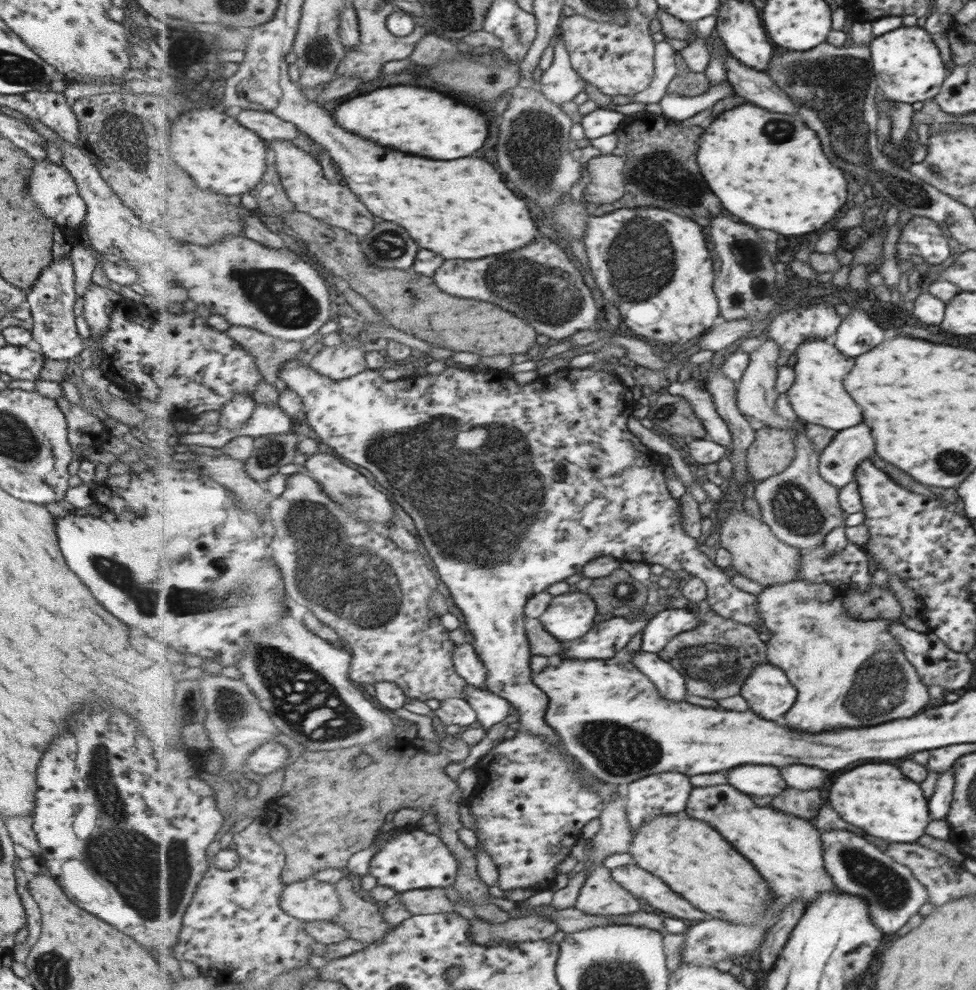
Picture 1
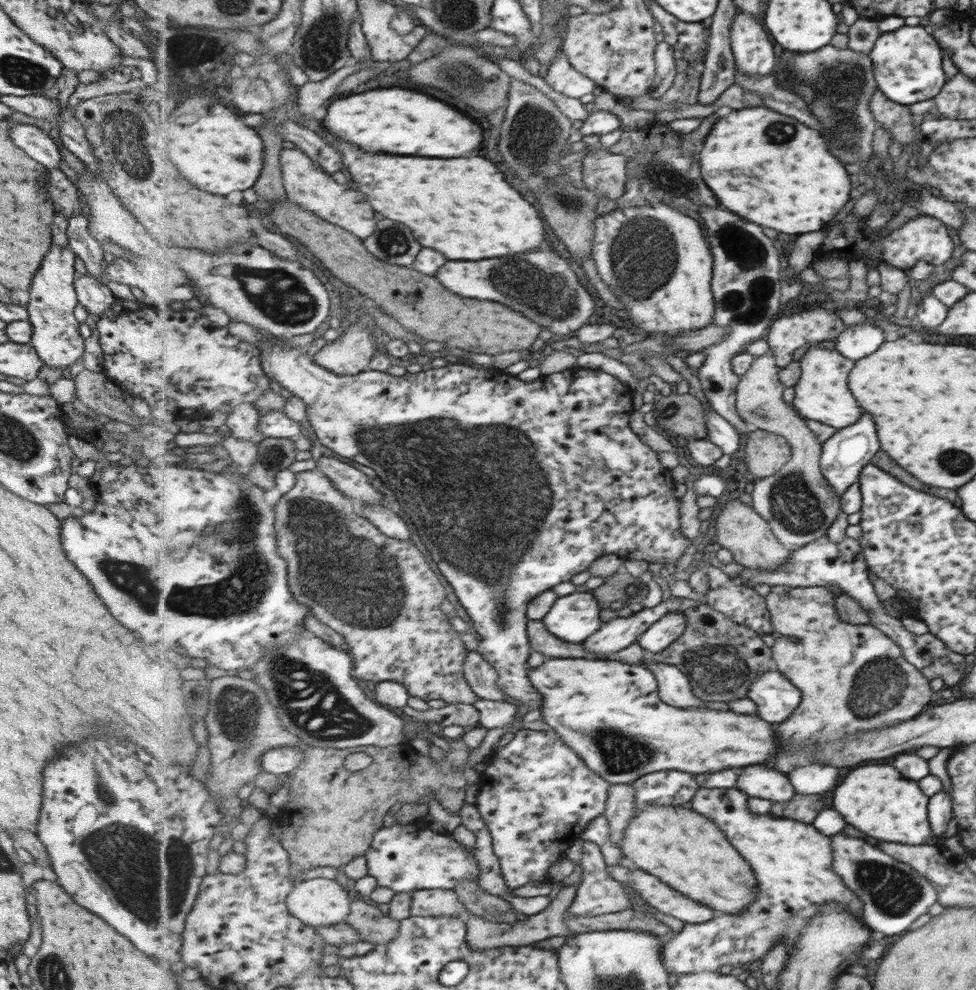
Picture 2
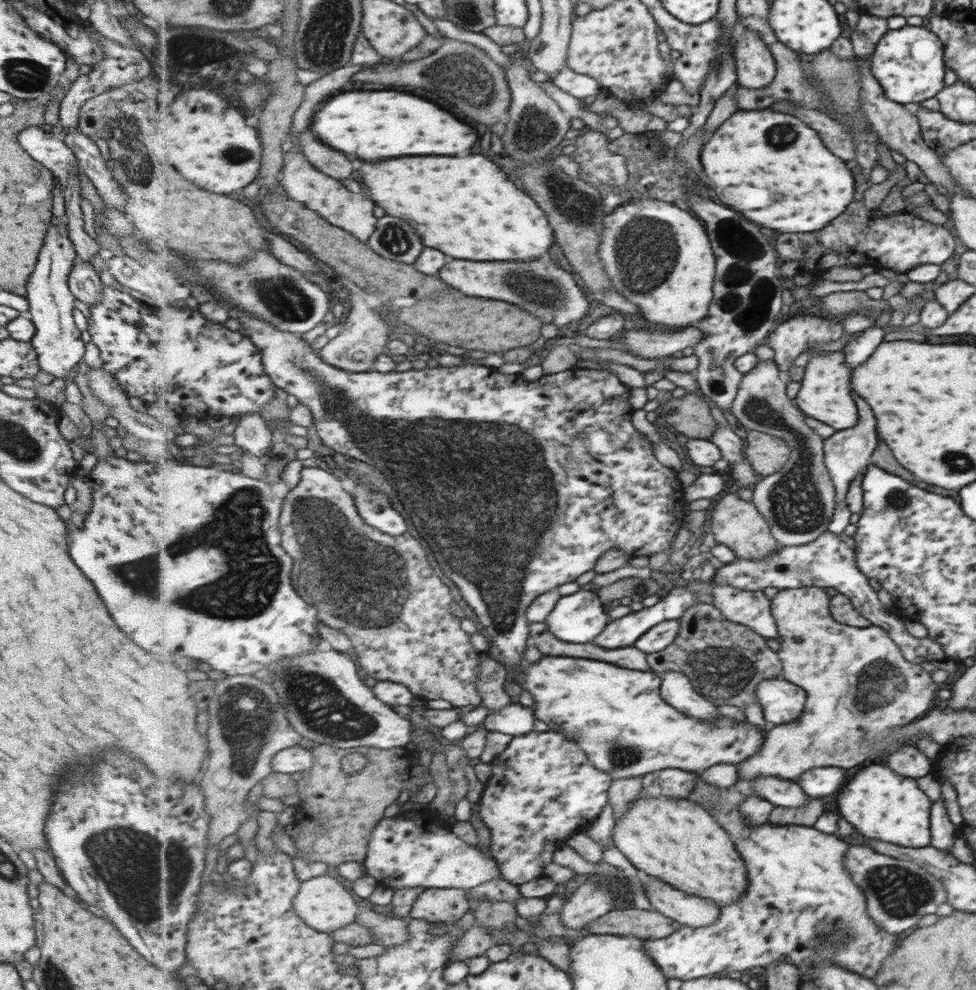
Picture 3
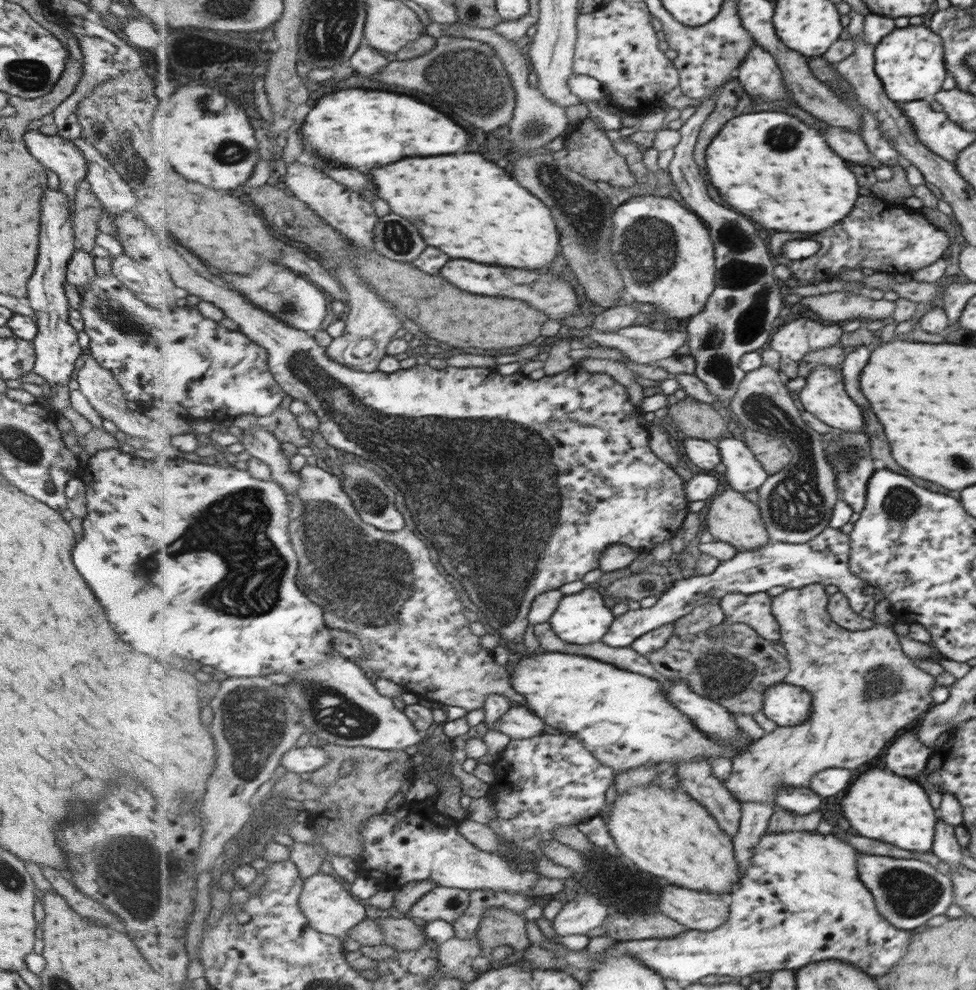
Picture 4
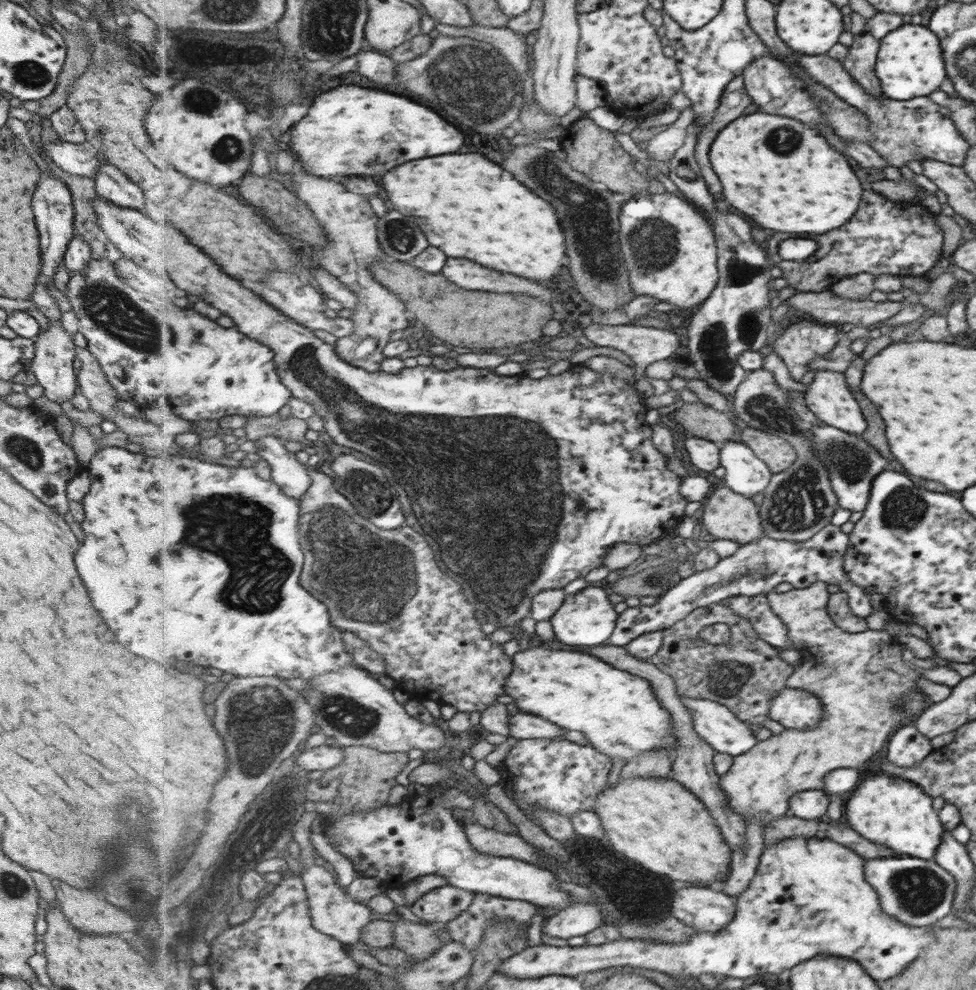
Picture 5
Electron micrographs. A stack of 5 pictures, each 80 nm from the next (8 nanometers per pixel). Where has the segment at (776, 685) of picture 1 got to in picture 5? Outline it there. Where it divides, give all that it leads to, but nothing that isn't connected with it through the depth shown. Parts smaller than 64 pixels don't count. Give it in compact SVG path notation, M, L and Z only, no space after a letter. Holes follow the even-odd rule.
M784 688L770 704L770 718L785 729L812 729L825 715L821 697L805 689Z

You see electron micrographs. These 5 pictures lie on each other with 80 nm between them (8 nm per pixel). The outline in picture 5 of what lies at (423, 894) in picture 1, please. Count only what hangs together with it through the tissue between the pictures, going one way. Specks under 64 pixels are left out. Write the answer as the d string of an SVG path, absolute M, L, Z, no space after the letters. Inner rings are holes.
M449 884L425 893L410 910L427 924L451 923L471 906L476 893Z

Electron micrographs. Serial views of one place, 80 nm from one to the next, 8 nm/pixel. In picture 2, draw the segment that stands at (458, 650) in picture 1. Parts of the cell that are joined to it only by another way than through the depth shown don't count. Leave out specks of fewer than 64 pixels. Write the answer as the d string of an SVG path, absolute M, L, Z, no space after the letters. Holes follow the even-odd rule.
M478 650L467 651L464 673L471 688L479 697L496 701L508 700L497 684L497 670Z

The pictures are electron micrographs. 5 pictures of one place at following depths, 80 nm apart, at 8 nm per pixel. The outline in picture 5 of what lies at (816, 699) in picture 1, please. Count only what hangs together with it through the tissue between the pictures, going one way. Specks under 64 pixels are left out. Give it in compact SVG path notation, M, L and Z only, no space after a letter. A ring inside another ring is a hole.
M824 582L813 583L809 588L792 589L784 593L768 592L767 600L771 610L778 614L787 625L794 650L800 655L800 664L788 680L791 688L805 689L821 697L825 715L822 723L812 729L785 729L778 735L759 741L748 751L734 756L731 770L720 780L721 789L727 794L727 802L733 812L741 814L746 824L761 820L763 828L790 814L791 799L799 792L823 791L823 775L834 768L851 768L863 764L877 754L885 740L905 720L905 713L899 708L899 700L914 690L915 680L922 677L920 672L911 670L903 663L901 645L884 629L850 633L840 629L829 615L826 602L829 598Z

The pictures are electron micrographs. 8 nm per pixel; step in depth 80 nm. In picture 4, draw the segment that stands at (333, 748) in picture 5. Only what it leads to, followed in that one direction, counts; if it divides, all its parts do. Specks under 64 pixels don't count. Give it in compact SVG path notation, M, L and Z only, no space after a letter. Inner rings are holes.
M293 748L282 756L282 766L287 772L311 772L316 774L330 762L329 752L325 748Z

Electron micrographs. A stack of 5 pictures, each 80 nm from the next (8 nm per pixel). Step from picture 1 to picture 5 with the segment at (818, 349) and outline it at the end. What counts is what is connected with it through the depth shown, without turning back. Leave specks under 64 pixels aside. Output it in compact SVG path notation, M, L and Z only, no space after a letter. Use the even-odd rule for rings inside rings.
M819 371L805 391L804 400L822 424L861 434L865 430L865 420L843 380L845 377L839 372Z

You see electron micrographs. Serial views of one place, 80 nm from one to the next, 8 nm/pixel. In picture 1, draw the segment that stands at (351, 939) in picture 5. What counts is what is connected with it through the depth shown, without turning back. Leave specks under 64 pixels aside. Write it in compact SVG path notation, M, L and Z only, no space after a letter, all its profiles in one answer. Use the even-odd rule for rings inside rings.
M315 878L288 884L281 898L290 916L305 922L334 922L342 909L336 884Z

